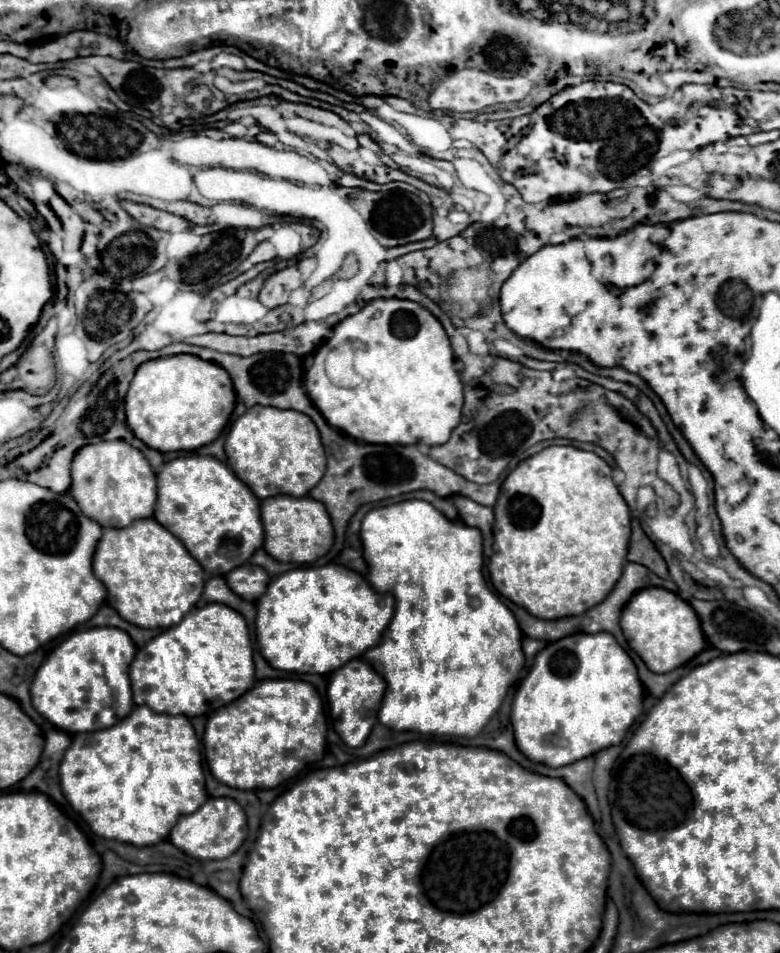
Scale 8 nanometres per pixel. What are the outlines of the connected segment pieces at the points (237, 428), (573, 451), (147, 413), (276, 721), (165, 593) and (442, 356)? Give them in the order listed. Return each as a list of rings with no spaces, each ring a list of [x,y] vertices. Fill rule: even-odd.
[[[253,405],[233,423],[225,441],[225,453],[229,467],[259,499],[273,495],[309,495],[327,465],[325,449],[311,417],[293,409],[263,405]]]
[[[555,445],[555,447],[547,447],[547,449],[539,451],[537,455],[521,461],[507,475],[507,479],[501,485],[499,499],[495,503],[493,535],[495,535],[495,543],[493,543],[493,551],[495,553],[493,553],[493,557],[489,559],[489,565],[487,565],[493,587],[503,597],[511,599],[519,607],[525,607],[535,617],[541,617],[541,619],[561,619],[561,617],[571,617],[571,615],[585,613],[587,609],[595,607],[597,603],[601,603],[611,593],[611,589],[615,587],[617,579],[623,573],[623,565],[625,565],[625,557],[627,557],[627,547],[629,547],[629,537],[631,537],[631,517],[629,517],[629,507],[627,507],[623,495],[619,493],[619,487],[611,479],[611,467],[599,455],[589,453],[589,451],[581,451],[581,449],[571,447],[571,445]]]
[[[171,355],[139,365],[125,397],[127,423],[135,437],[161,453],[195,451],[219,437],[235,409],[229,373],[197,355]]]
[[[263,679],[237,701],[217,709],[203,735],[205,760],[215,779],[235,789],[273,789],[305,765],[323,759],[327,717],[317,689],[307,681]]]
[[[153,517],[137,519],[127,527],[103,529],[93,559],[95,575],[109,591],[109,605],[129,623],[145,629],[167,629],[197,603],[205,575],[195,557]]]
[[[371,301],[365,309],[335,325],[331,337],[313,355],[313,363],[305,373],[305,389],[331,427],[363,443],[443,445],[461,423],[464,387],[455,371],[449,337],[443,325],[415,301]]]

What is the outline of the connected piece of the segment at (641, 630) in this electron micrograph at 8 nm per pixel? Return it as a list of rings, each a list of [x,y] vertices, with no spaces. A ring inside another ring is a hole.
[[[661,587],[643,589],[631,597],[621,615],[621,629],[631,649],[647,663],[653,673],[669,673],[685,665],[707,645],[699,617],[693,607],[677,593]]]

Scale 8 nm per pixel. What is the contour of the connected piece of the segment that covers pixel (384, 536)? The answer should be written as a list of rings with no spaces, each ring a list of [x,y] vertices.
[[[411,499],[411,501],[401,501],[393,503],[389,507],[379,507],[373,509],[365,515],[361,523],[361,541],[365,549],[365,561],[369,565],[369,583],[373,589],[387,593],[391,589],[395,597],[395,617],[389,623],[389,629],[385,629],[383,641],[373,647],[371,651],[365,653],[367,661],[385,677],[387,681],[387,691],[383,697],[383,705],[379,711],[379,721],[391,729],[399,731],[419,731],[419,733],[433,733],[433,735],[457,735],[457,737],[475,737],[493,717],[493,713],[499,709],[509,685],[517,679],[519,671],[523,669],[525,655],[521,649],[521,629],[517,625],[517,619],[513,613],[501,603],[501,599],[489,589],[485,577],[483,577],[483,539],[481,531],[473,529],[469,525],[463,525],[459,521],[449,521],[445,515],[441,515],[431,503]]]

